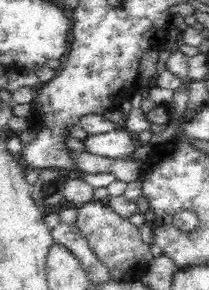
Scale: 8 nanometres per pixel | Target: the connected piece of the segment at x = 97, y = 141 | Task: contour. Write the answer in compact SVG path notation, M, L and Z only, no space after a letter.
M121 128L104 132L104 134L88 135L84 140L85 152L108 157L124 158L132 156L138 148L138 142L130 131Z

